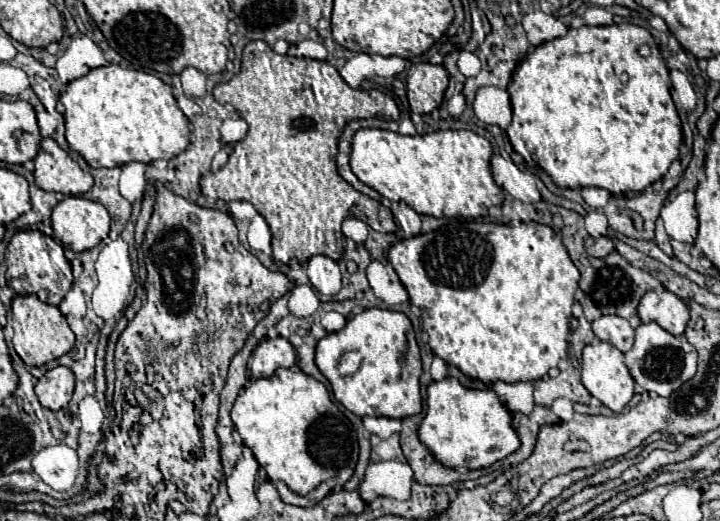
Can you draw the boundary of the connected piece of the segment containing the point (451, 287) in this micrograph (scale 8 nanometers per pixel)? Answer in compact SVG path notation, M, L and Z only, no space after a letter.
M451 218L445 226L433 232L395 242L393 248L389 250L389 262L399 274L401 284L407 288L411 302L419 306L423 312L423 328L429 334L429 348L433 350L435 356L443 358L447 364L457 366L463 374L477 378L485 384L493 384L497 380L535 382L535 380L541 380L551 368L557 368L561 358L567 358L567 338L571 334L571 318L573 318L571 308L575 304L575 290L579 288L579 270L571 262L561 236L553 228L537 222L521 222L517 226L505 226L505 224L493 224L493 222L475 222L469 218Z

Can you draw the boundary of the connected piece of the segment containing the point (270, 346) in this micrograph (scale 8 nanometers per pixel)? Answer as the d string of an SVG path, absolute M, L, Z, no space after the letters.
M283 336L277 338L267 338L263 340L249 364L251 370L251 378L269 378L277 368L291 368L295 366L297 356L295 356L295 348L291 346L291 342Z

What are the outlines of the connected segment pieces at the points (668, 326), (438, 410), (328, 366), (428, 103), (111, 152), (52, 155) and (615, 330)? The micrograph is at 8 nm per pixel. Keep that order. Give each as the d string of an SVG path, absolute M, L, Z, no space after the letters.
M659 288L651 290L641 298L639 318L643 322L655 322L673 336L681 336L689 322L687 304L673 292Z
M457 378L439 380L427 388L427 414L423 422L419 424L419 438L441 464L449 468L471 468L471 470L487 468L493 462L517 452L521 446L519 434L513 426L513 414L511 410L507 410L507 406L503 406L495 390L493 388L485 388L485 390L465 388Z
M369 308L355 314L339 332L317 344L315 364L329 380L333 396L357 416L407 418L423 410L419 376L423 372L417 346L409 346L411 320L403 312Z
M413 64L407 72L407 98L411 112L431 114L441 106L447 88L447 70L433 64Z
M117 64L101 66L67 84L59 101L65 106L65 138L71 150L79 152L93 168L123 166L131 160L171 160L181 154L191 136L189 118L179 110L171 86L143 70L129 70Z
M43 138L35 156L35 184L41 190L63 192L63 194L85 194L93 186L89 172L81 170L79 164L53 140Z
M601 316L593 322L593 332L599 340L613 344L621 352L631 350L633 346L633 328L625 318L619 316Z

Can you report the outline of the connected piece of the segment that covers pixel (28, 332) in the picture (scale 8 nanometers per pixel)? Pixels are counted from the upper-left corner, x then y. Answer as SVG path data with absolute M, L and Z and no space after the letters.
M35 294L27 296L15 296L13 298L13 314L11 314L11 326L13 326L13 348L19 354L19 358L29 366L41 366L49 360L55 360L69 352L75 344L75 334L71 332L65 316L59 312L57 306L49 306L41 302Z

